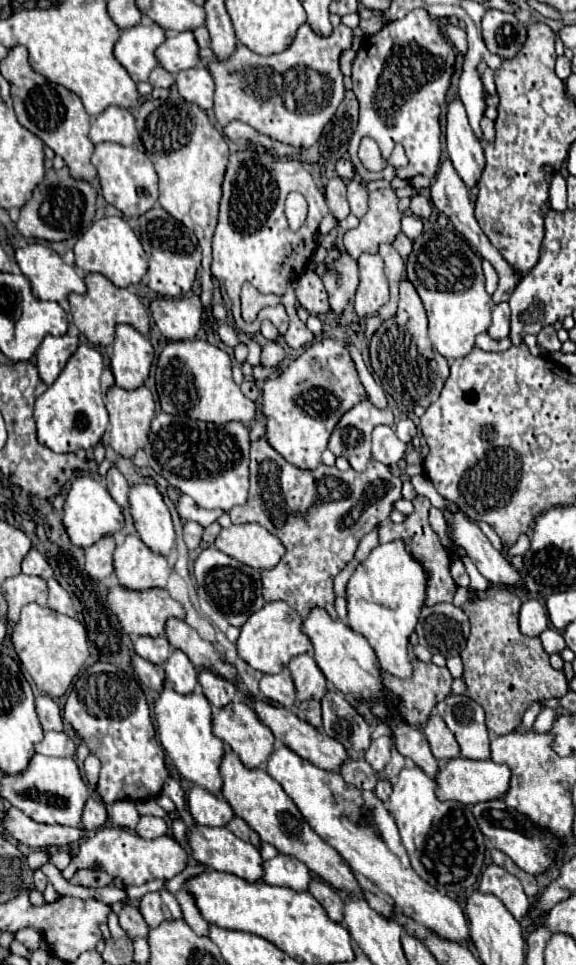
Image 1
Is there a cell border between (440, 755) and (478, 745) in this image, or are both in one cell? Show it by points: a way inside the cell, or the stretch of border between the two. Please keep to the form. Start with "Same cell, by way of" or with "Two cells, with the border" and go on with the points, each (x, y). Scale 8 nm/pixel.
Two cells, with the border (435, 711), (442, 717), (442, 720), (446, 722), (446, 726), (456, 737), (460, 745), (461, 755)

